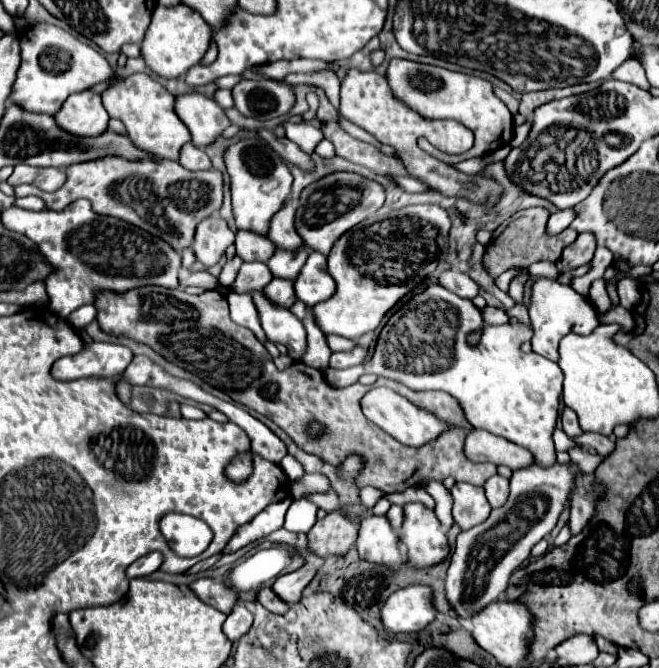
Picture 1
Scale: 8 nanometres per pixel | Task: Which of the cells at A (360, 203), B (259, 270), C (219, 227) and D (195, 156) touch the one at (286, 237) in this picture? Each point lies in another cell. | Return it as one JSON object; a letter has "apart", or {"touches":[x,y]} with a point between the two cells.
{"A":{"touches":[295,227]},"B":"apart","C":"apart","D":"apart"}

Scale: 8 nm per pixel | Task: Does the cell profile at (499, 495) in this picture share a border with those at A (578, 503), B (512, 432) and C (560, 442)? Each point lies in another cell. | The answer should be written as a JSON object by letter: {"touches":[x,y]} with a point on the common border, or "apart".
{"A":"apart","B":"apart","C":"apart"}

